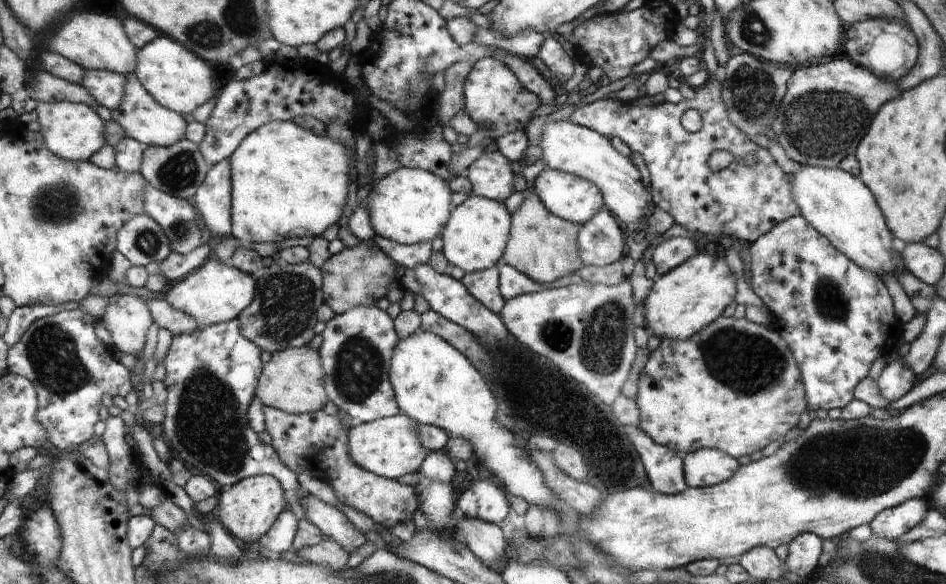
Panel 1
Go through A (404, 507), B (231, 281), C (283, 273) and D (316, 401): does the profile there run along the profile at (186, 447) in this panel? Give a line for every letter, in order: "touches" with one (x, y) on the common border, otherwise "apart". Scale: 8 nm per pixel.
A: touches (282, 461)
B: touches (208, 325)
C: touches (246, 337)
D: touches (257, 382)

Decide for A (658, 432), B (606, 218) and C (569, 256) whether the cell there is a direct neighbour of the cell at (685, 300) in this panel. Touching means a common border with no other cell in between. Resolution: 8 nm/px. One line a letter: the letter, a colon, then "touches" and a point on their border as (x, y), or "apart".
A: touches (692, 335)
B: apart
C: apart

